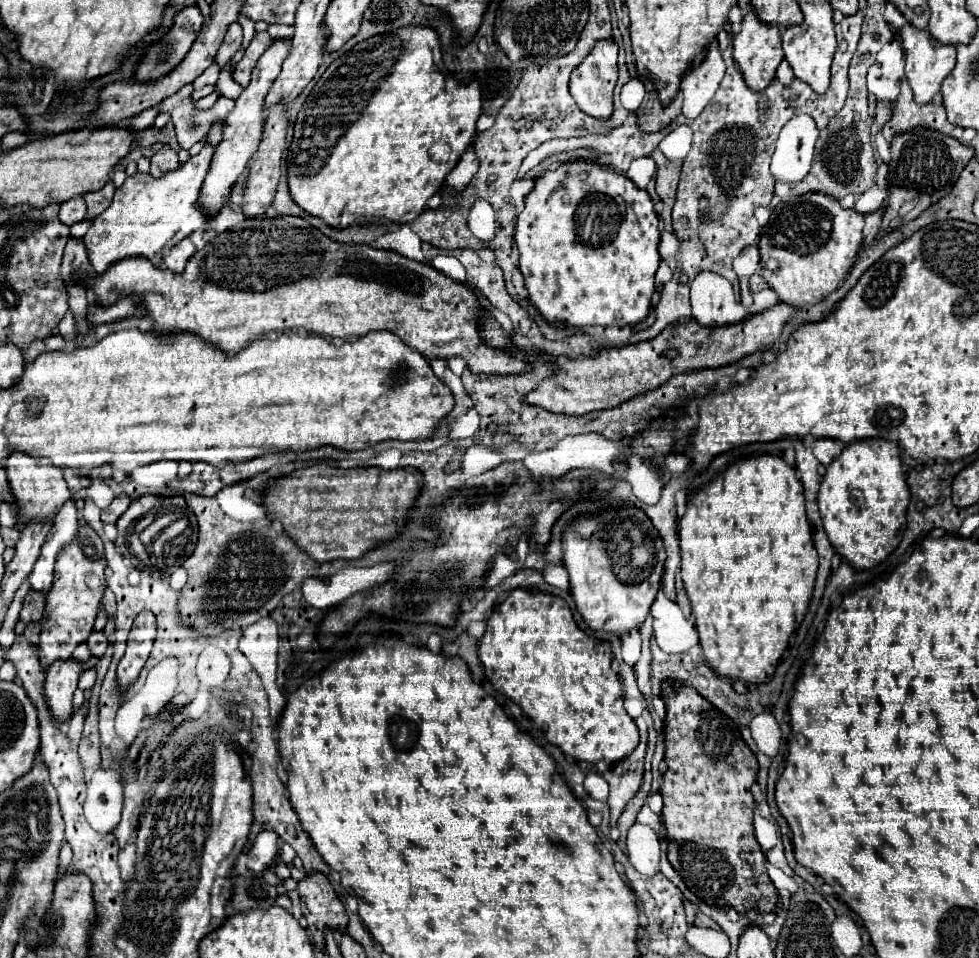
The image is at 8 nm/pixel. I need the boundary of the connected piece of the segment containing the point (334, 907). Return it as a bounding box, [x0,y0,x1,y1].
[297,873,349,933]

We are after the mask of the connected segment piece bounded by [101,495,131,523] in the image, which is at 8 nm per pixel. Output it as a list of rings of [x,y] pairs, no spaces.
[[[127,495],[115,497],[113,503],[111,503],[107,509],[103,509],[101,521],[103,521],[103,523],[115,523],[115,521],[127,511],[127,505],[131,505],[131,499],[129,499]]]

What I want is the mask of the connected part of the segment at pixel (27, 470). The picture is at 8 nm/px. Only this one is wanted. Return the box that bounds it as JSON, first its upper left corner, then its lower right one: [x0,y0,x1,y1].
[5,453,71,519]

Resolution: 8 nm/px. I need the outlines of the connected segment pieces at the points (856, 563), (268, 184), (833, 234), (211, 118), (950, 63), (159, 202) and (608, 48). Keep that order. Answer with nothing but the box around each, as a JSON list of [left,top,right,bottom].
[[817,439,911,571],[241,103,287,219],[761,193,865,303],[159,85,225,149],[901,25,955,105],[83,145,215,275],[569,39,617,119]]

